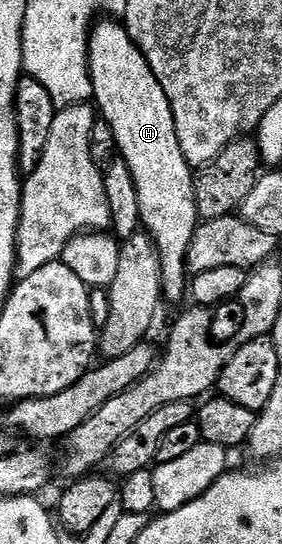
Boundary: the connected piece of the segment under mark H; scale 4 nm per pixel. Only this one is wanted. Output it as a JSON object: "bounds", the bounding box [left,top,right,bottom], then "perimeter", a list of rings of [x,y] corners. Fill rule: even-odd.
{"bounds":[88,20,201,302],"perimeter":[[[100,20],[93,25],[88,35],[88,70],[92,73],[95,109],[102,115],[103,121],[110,124],[119,157],[130,168],[130,176],[134,176],[134,188],[138,188],[140,225],[152,239],[159,254],[163,297],[167,301],[169,298],[172,302],[180,302],[186,298],[186,291],[190,286],[186,265],[188,249],[190,240],[194,240],[194,232],[201,217],[194,200],[194,170],[188,165],[182,152],[182,144],[178,144],[178,132],[170,100],[166,100],[166,92],[162,92],[162,84],[158,84],[158,76],[154,76],[146,56],[140,51],[140,45],[129,36],[128,27],[119,21]]]}

